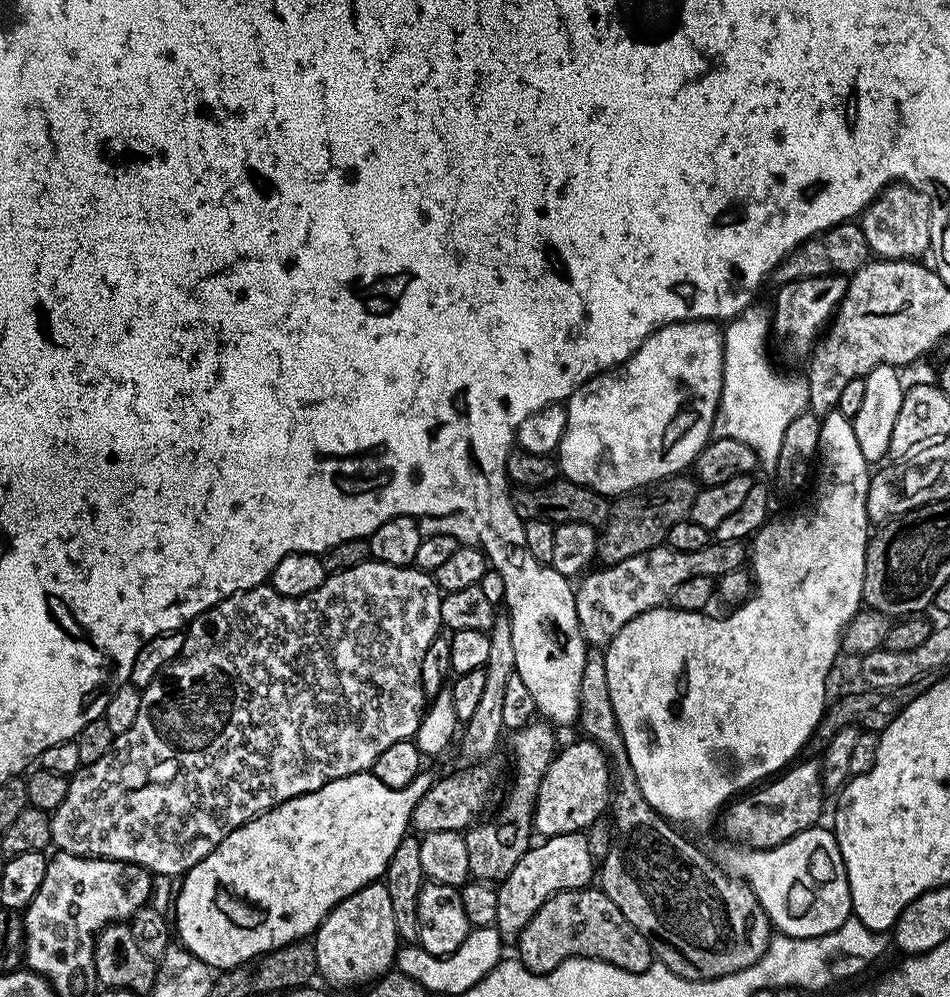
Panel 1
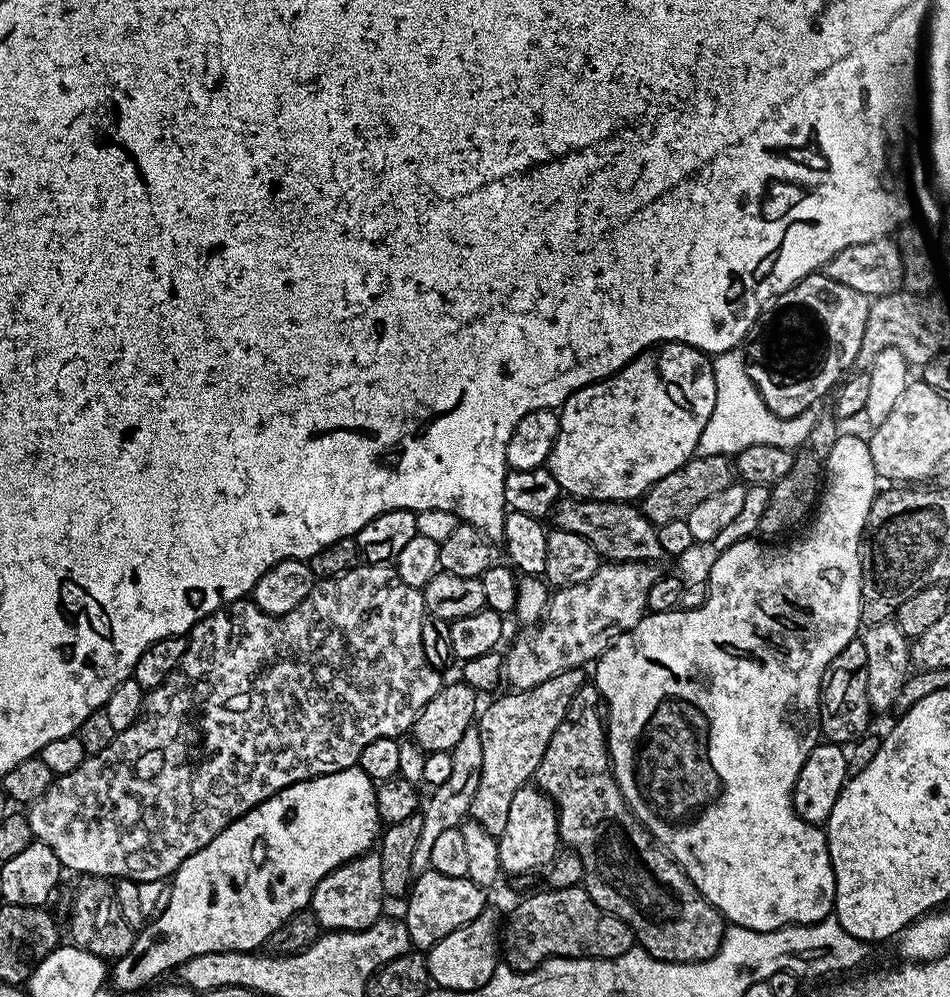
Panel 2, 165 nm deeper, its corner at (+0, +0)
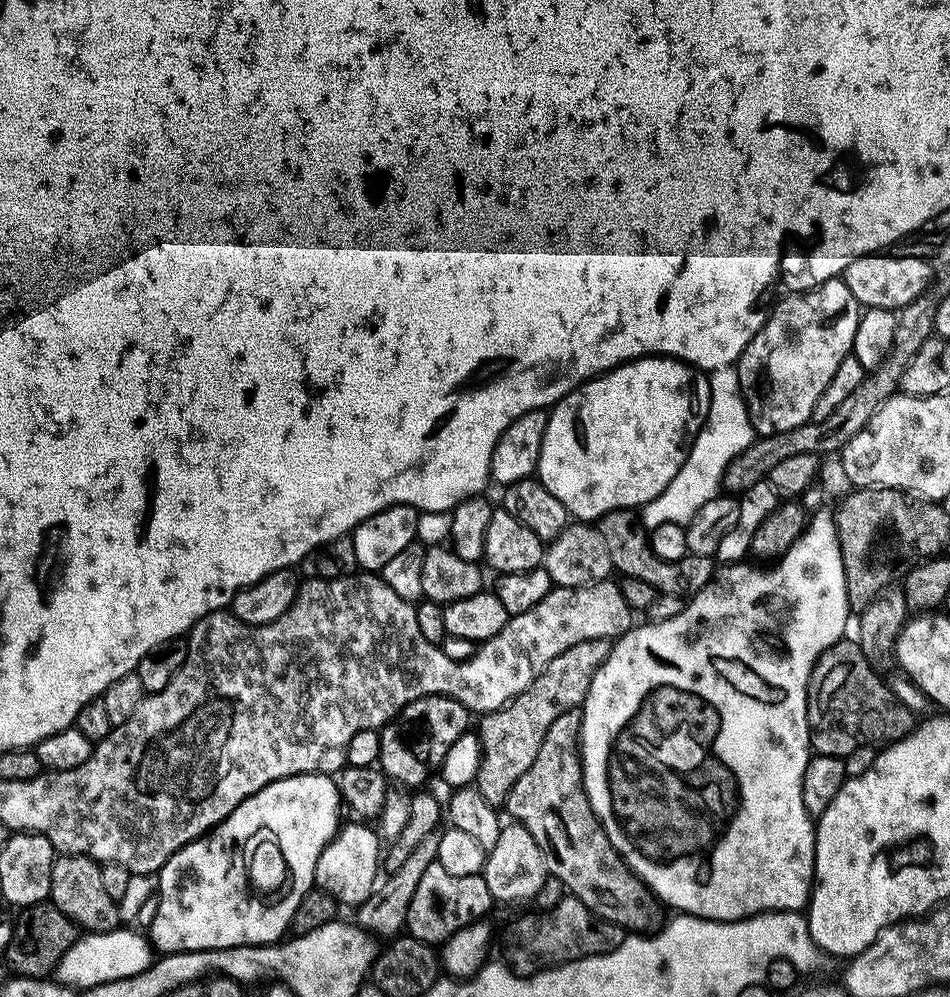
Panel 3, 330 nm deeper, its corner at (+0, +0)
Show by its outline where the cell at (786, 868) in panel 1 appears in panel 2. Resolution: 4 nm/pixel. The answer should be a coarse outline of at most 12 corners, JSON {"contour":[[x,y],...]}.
{"contour":[[878,477],[594,664],[622,798],[729,925],[833,915],[792,808]]}

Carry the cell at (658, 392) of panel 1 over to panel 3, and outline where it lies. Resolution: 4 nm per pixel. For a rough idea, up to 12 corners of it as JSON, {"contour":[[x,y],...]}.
{"contour":[[641,356],[548,412],[538,479],[596,522],[657,500],[708,376]]}

